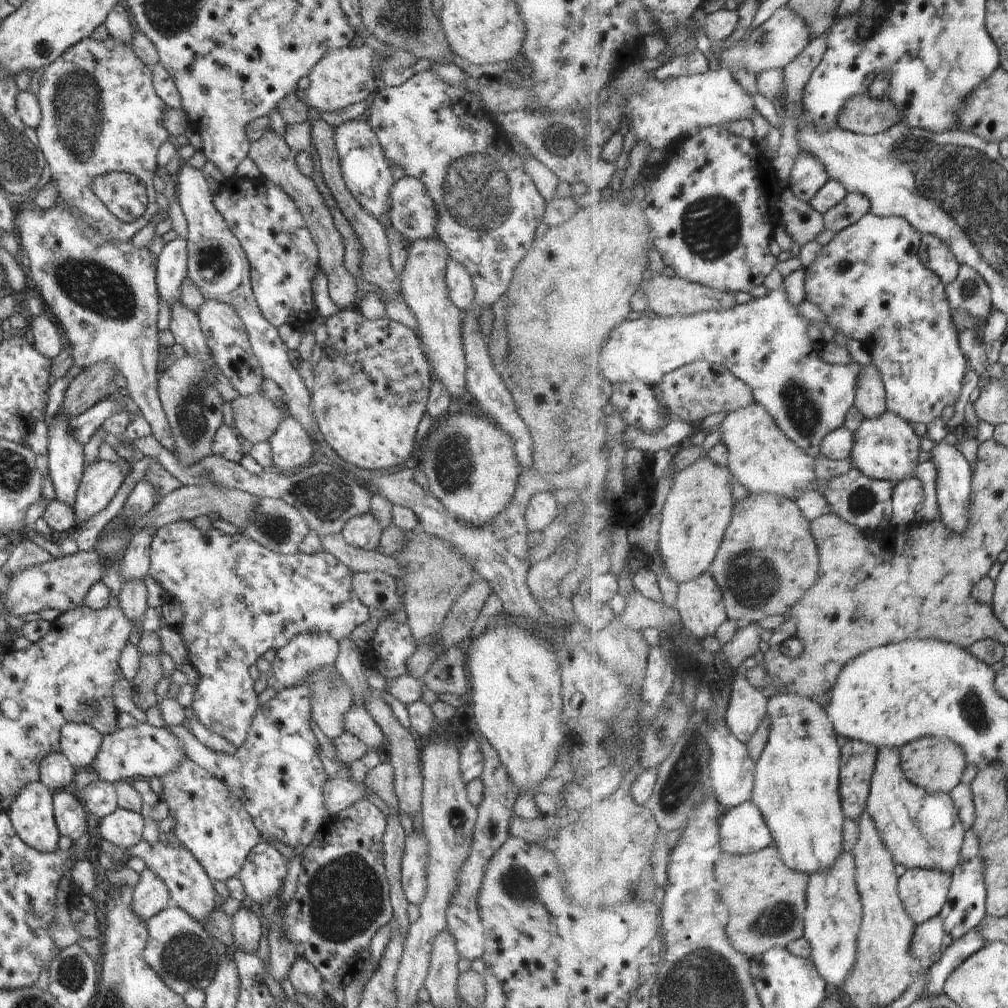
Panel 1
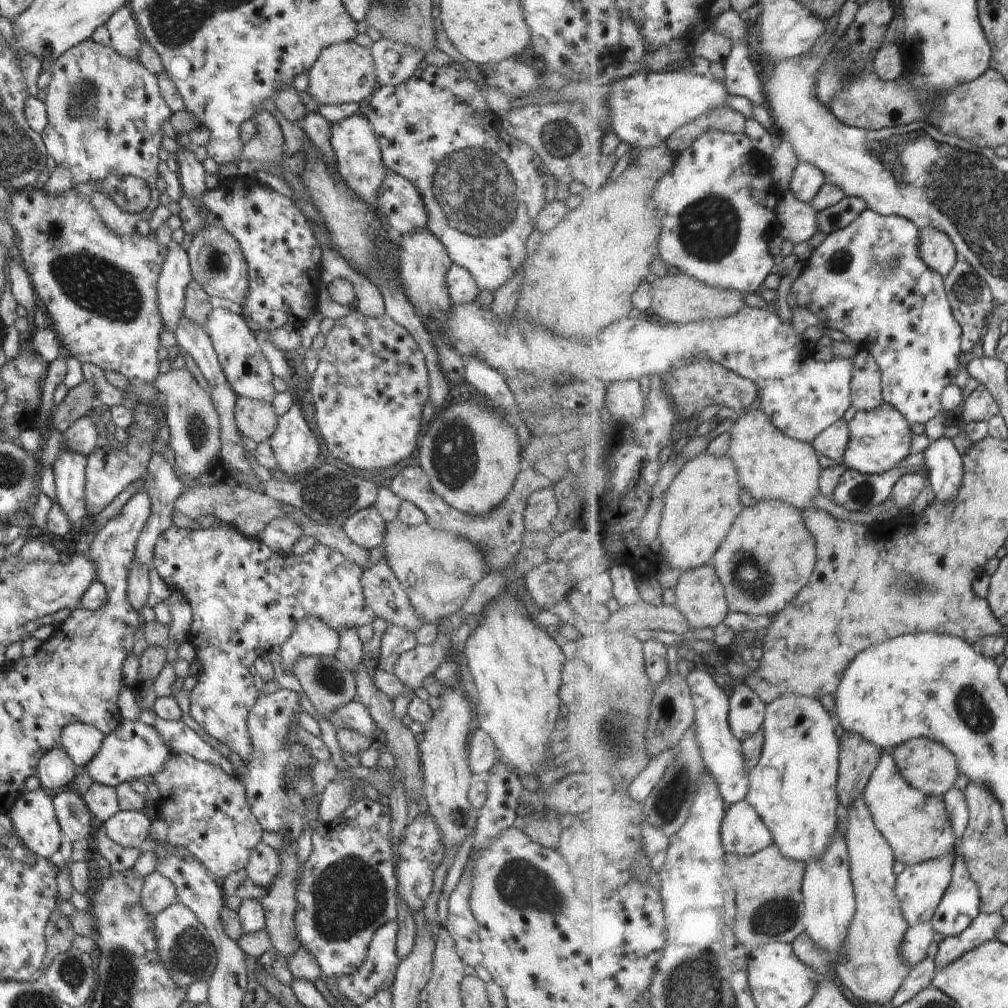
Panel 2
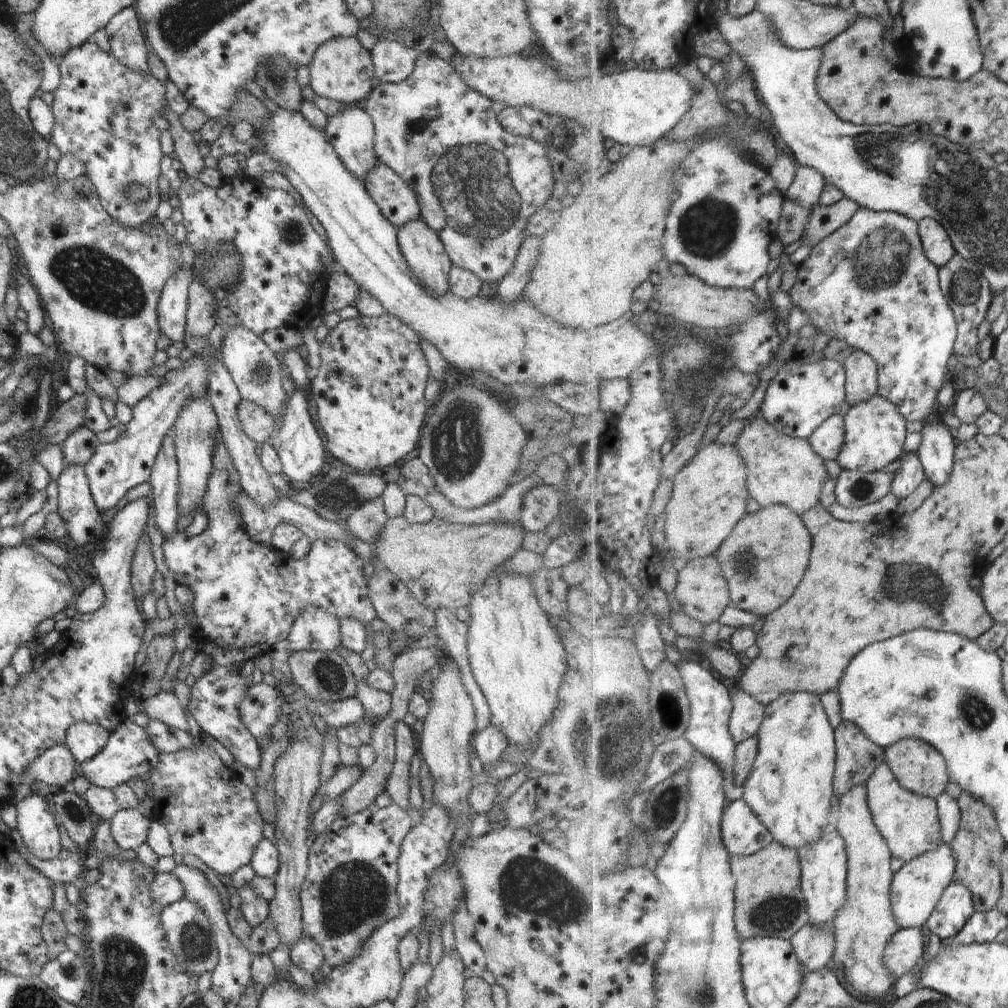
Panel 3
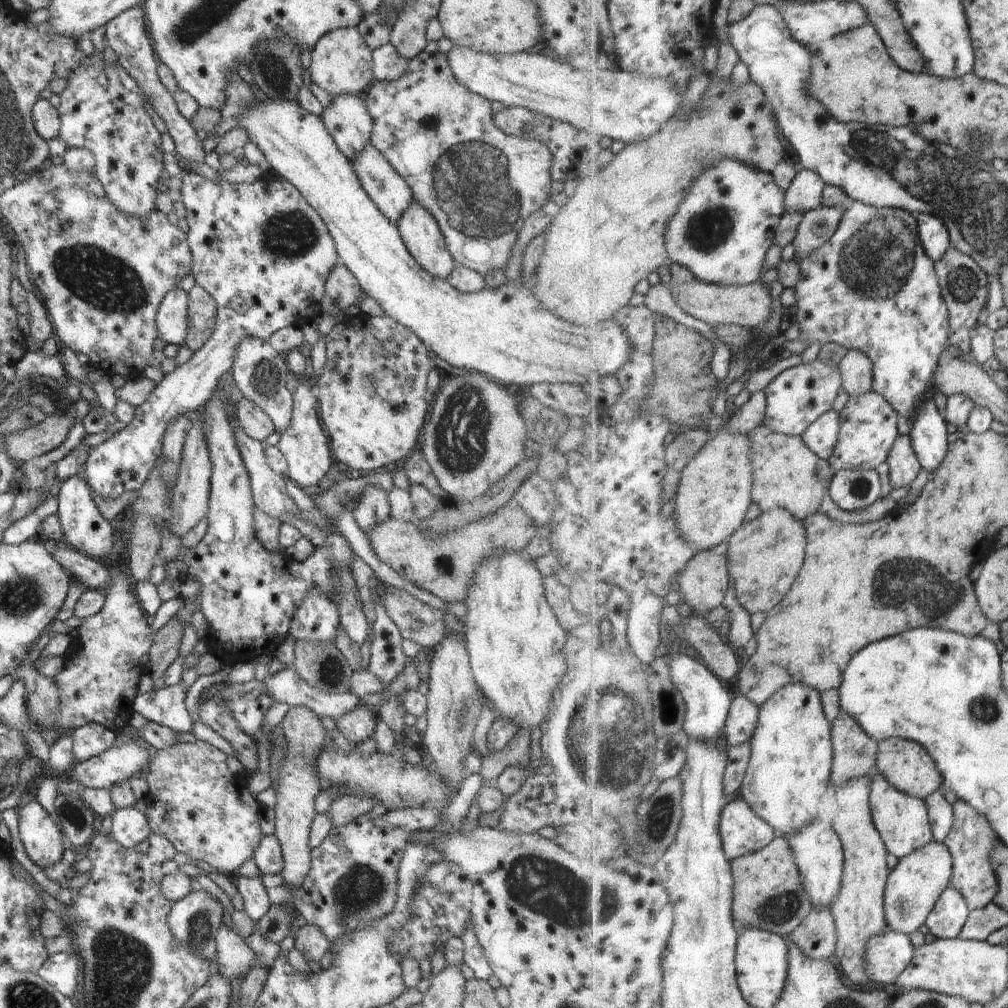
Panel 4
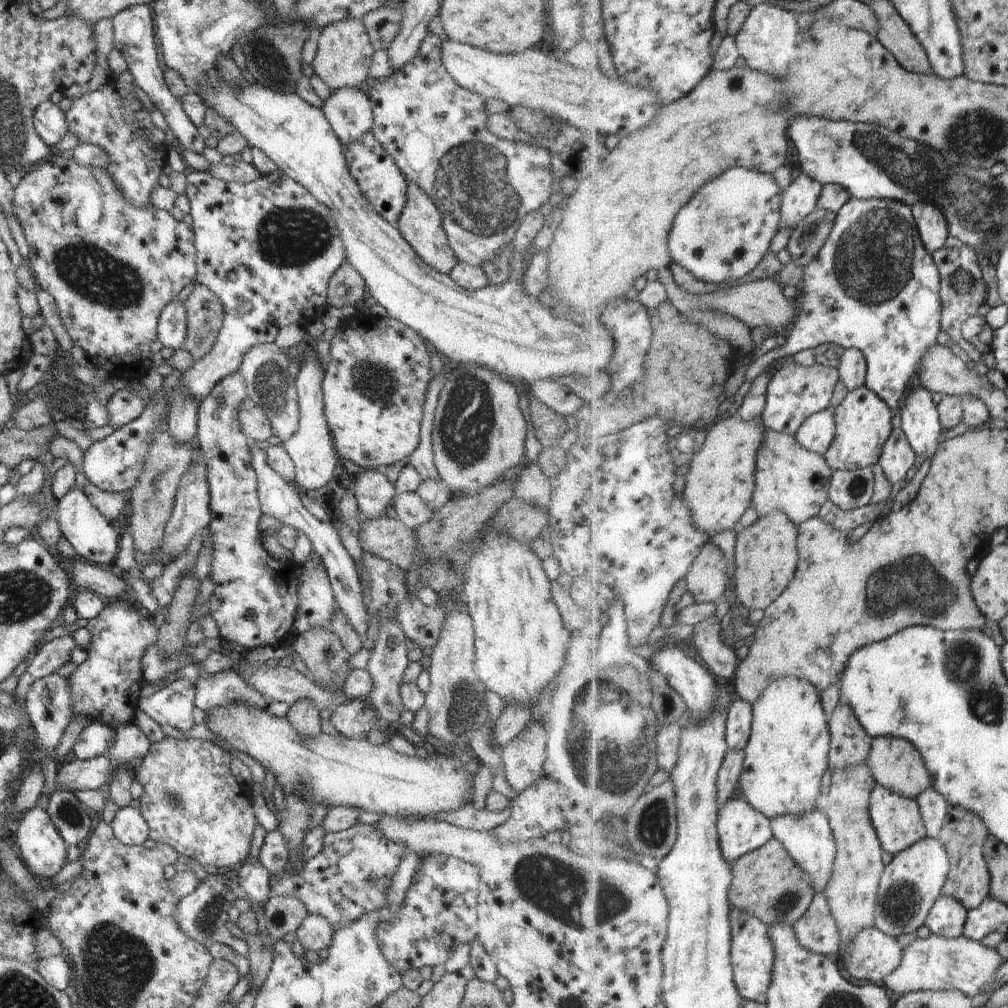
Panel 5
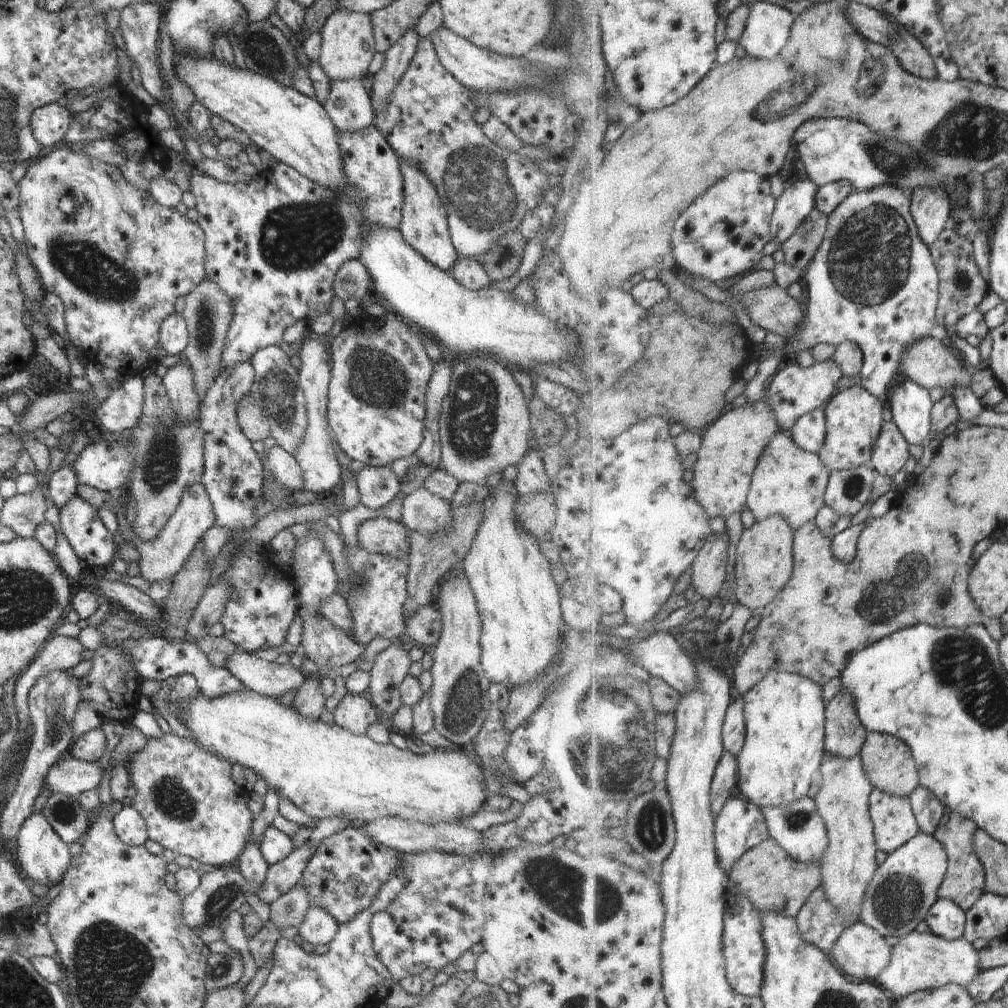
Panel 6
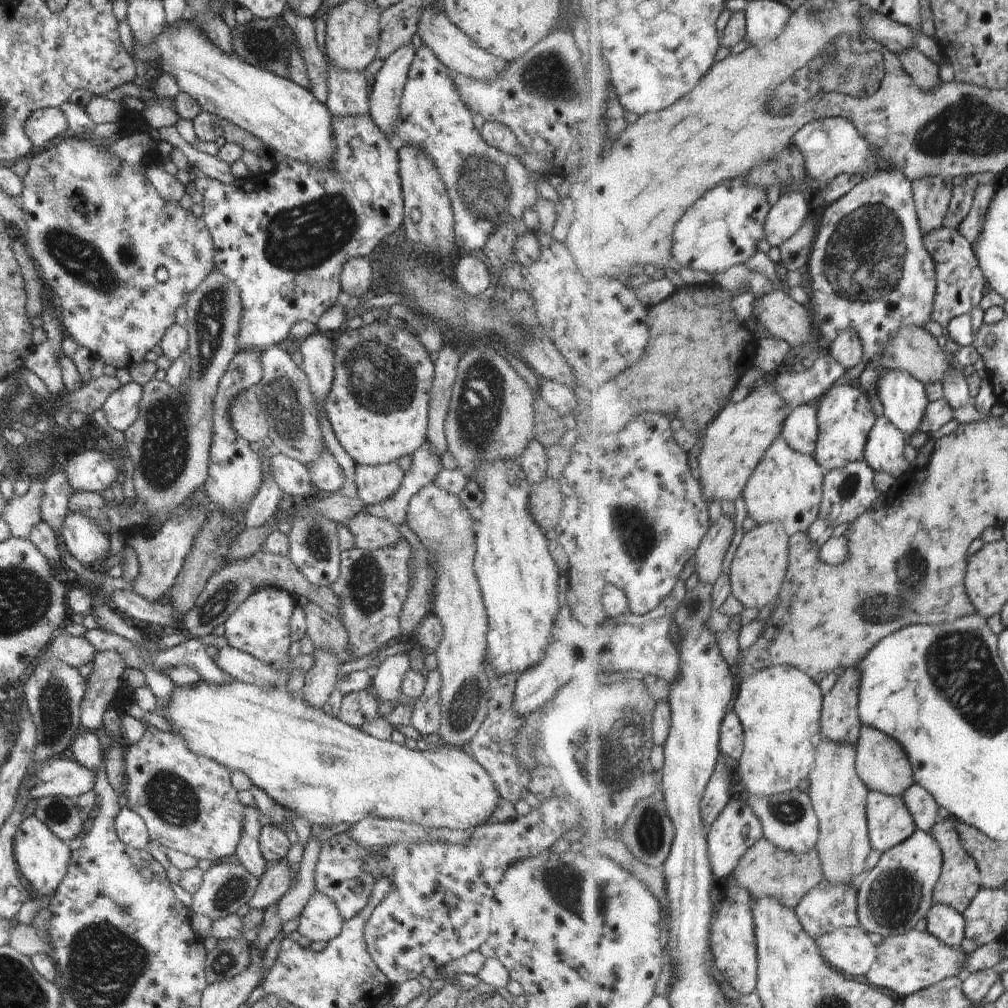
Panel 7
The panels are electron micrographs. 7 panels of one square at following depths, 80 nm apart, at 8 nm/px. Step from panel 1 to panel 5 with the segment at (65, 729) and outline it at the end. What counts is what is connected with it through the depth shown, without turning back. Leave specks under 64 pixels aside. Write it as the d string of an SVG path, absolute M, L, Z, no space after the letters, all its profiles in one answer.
M90 723L74 743L74 756L80 760L88 760L107 755L114 744L115 732L102 723Z

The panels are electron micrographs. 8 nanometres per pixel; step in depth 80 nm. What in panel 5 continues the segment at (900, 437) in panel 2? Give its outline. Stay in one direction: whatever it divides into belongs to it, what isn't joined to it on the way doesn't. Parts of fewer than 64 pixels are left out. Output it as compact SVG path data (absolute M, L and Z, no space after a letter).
M868 385L848 392L846 398L835 409L837 437L829 452L825 454L829 465L835 471L855 471L880 463L884 448L894 430L892 414L890 405Z

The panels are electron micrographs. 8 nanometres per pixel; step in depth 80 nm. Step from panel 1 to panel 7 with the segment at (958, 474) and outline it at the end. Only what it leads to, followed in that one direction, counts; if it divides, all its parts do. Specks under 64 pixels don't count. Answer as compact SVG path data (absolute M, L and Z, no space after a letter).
M888 369L882 376L878 388L885 416L910 438L920 432L926 418L926 410L932 401L928 398L924 382L914 378L910 372Z

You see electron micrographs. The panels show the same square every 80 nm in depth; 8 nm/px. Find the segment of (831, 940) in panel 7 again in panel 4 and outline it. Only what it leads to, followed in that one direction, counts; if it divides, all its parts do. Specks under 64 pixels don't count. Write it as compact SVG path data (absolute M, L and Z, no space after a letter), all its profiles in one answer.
M888 928L874 935L867 944L867 975L874 982L895 984L896 979L912 964L915 952L910 936Z

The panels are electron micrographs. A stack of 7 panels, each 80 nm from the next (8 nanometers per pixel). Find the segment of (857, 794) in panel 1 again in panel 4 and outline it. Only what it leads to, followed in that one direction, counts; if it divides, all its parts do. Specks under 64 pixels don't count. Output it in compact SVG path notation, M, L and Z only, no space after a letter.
M842 711L833 723L835 761L831 780L842 786L849 780L872 775L879 757L879 742L866 732L861 722Z

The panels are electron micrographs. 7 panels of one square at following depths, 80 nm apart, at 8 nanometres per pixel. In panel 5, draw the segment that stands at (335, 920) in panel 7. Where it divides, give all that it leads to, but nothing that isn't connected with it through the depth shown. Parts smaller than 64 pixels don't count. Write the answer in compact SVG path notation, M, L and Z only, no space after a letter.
M307 914L296 930L297 941L305 950L318 952L333 943L333 928L323 916Z

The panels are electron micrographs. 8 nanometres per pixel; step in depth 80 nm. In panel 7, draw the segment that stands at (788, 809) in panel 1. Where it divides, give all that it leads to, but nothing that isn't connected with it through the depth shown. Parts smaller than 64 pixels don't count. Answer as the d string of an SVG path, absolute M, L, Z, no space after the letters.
M774 665L744 679L741 692L735 704L746 730L745 755L740 761L737 778L744 782L751 798L754 796L780 796L798 792L800 783L808 780L816 766L816 748L824 739L822 718L825 711L826 695L821 684L813 680L800 668Z

